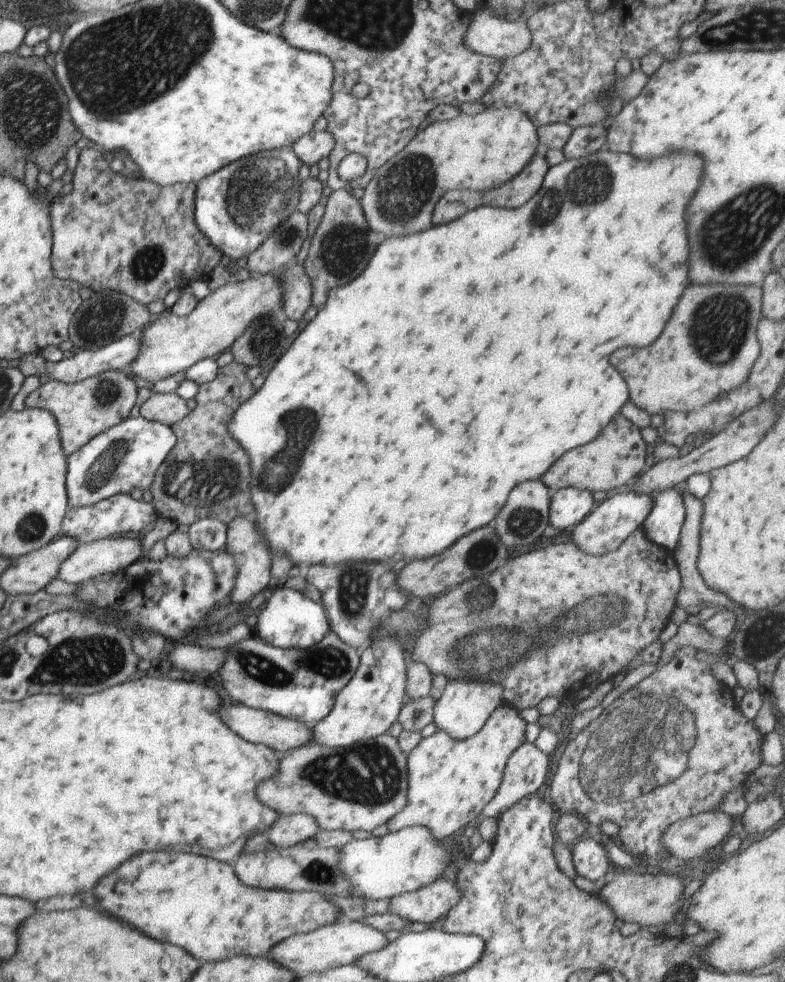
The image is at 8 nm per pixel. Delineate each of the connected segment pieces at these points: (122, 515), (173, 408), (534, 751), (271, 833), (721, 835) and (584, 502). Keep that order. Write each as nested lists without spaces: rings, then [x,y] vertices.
[[[118,494],[87,507],[69,509],[60,532],[75,538],[80,545],[83,545],[98,539],[117,537],[126,532],[140,532],[148,528],[152,522],[156,522],[159,516],[152,503],[136,501],[130,495]]]
[[[152,393],[142,404],[140,416],[149,421],[158,421],[165,425],[173,425],[189,413],[186,399],[178,393]]]
[[[524,741],[508,759],[503,781],[490,804],[481,812],[485,818],[498,818],[524,797],[534,796],[546,782],[548,755],[535,743]]]
[[[306,813],[282,815],[266,833],[276,849],[295,847],[322,831],[316,819]]]
[[[724,811],[697,813],[671,824],[663,834],[663,845],[674,862],[695,862],[707,850],[730,838],[734,822]]]
[[[568,487],[551,496],[549,524],[551,529],[566,530],[577,525],[592,512],[593,493],[586,489]]]

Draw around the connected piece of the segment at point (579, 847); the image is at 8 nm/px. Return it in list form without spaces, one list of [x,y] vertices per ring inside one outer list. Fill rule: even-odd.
[[[587,835],[570,848],[578,875],[588,880],[609,876],[612,862],[606,849]]]

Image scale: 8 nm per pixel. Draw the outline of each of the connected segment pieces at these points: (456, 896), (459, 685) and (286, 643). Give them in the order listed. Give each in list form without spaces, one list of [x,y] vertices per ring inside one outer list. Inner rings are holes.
[[[440,878],[428,886],[393,897],[388,906],[392,912],[412,922],[427,926],[444,918],[460,902],[463,892],[454,878]]]
[[[452,679],[435,704],[434,720],[438,730],[445,730],[454,740],[474,736],[490,715],[503,703],[503,684],[472,679]]]
[[[285,587],[275,588],[272,593],[269,593],[266,608],[257,615],[258,622],[253,629],[254,636],[278,648],[310,648],[319,643],[331,630],[324,609],[322,604],[308,599],[301,591]]]

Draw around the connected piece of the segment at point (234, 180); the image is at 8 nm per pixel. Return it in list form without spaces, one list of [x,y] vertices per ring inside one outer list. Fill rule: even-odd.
[[[290,147],[275,151],[262,151],[256,156],[248,156],[244,160],[236,160],[228,166],[209,174],[196,184],[194,195],[195,221],[198,228],[208,240],[224,255],[231,259],[246,258],[270,236],[271,232],[284,222],[294,211],[299,202],[299,186],[297,168],[301,160],[295,156]]]

